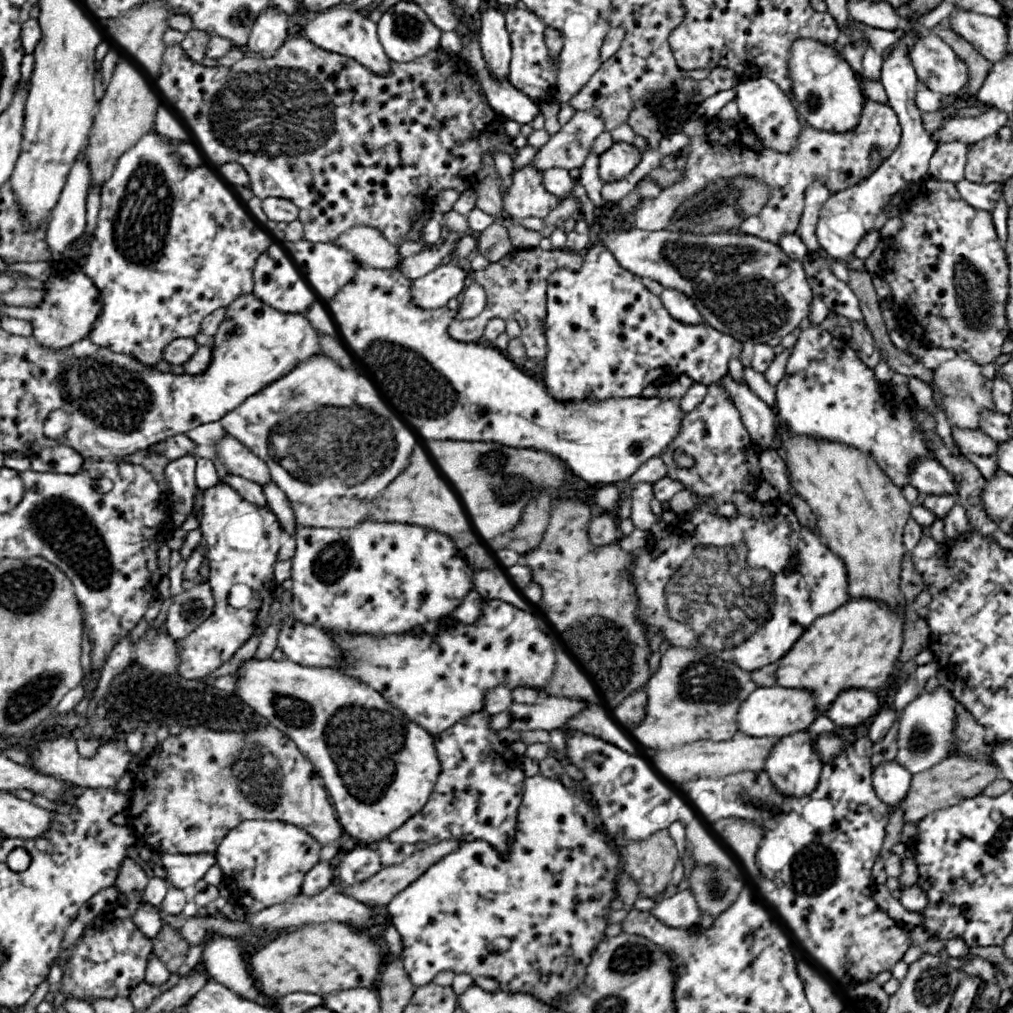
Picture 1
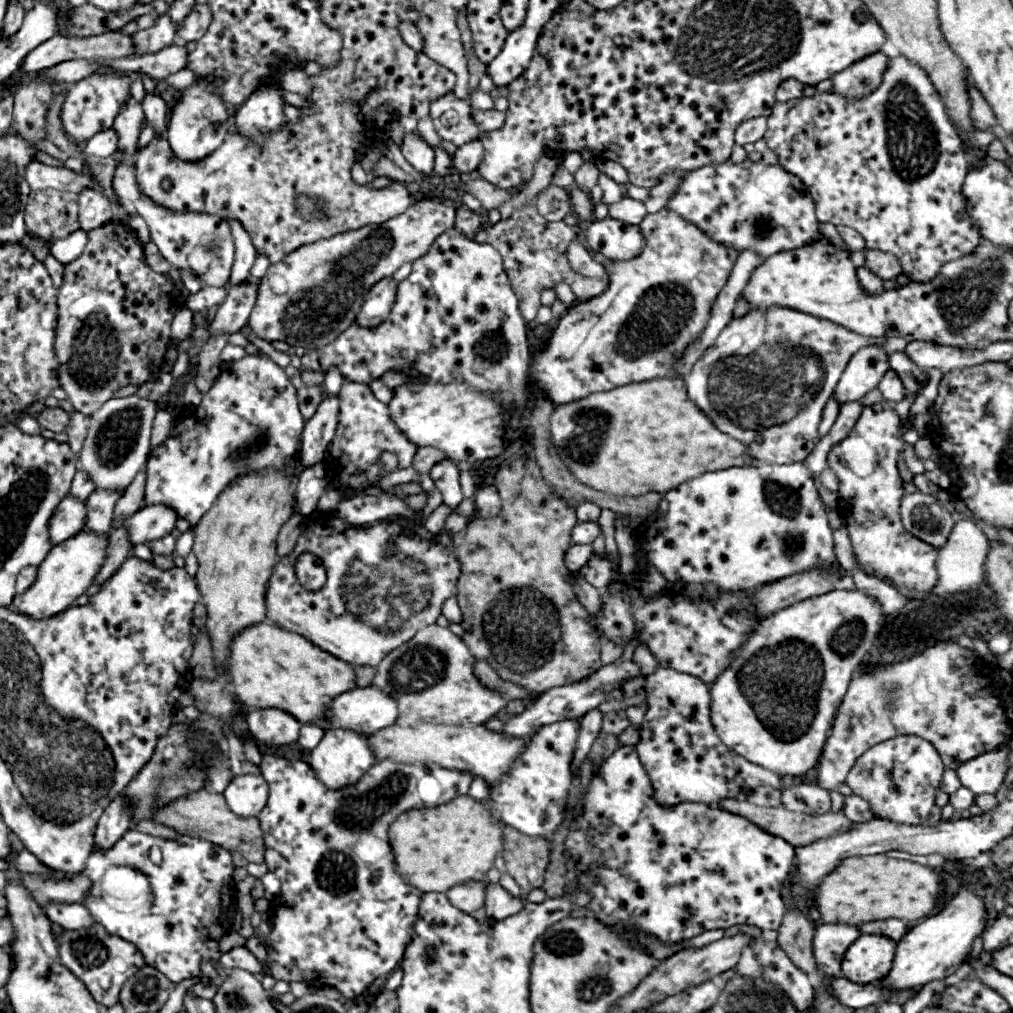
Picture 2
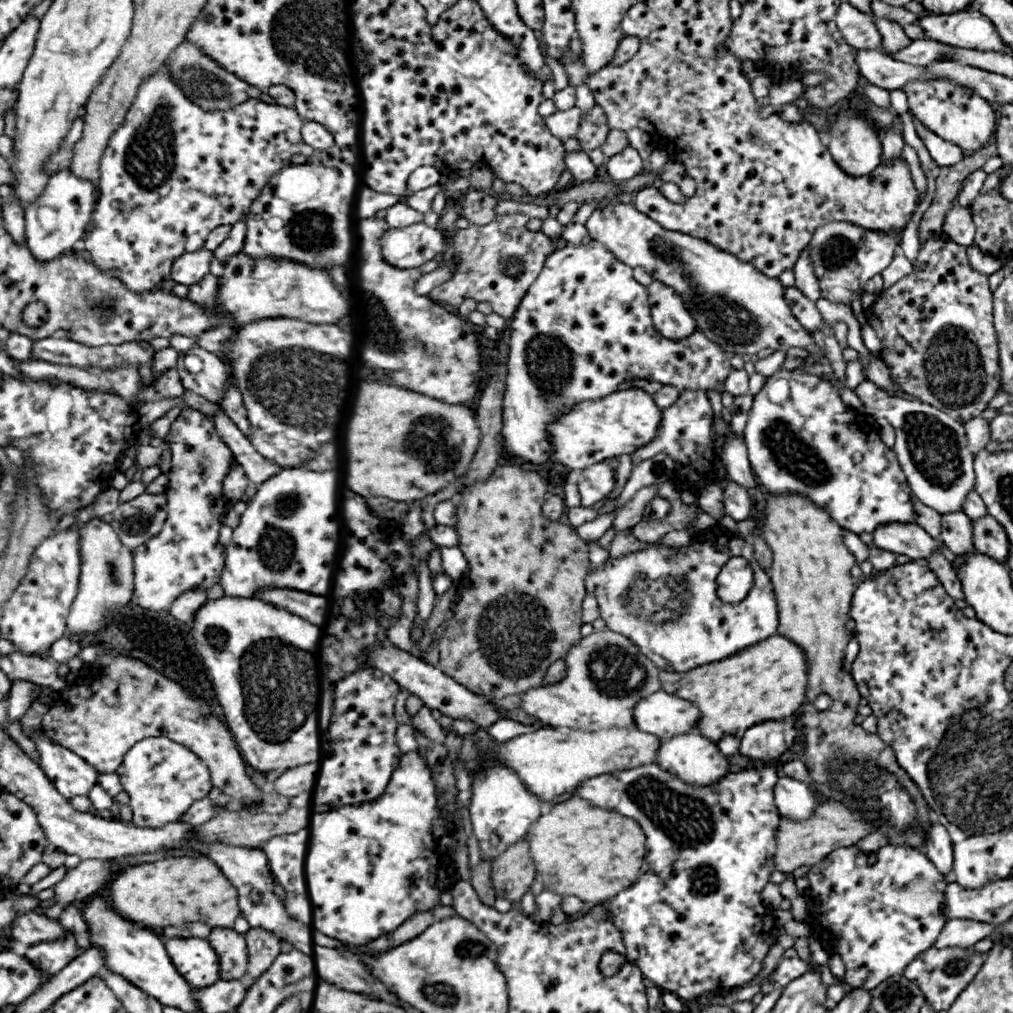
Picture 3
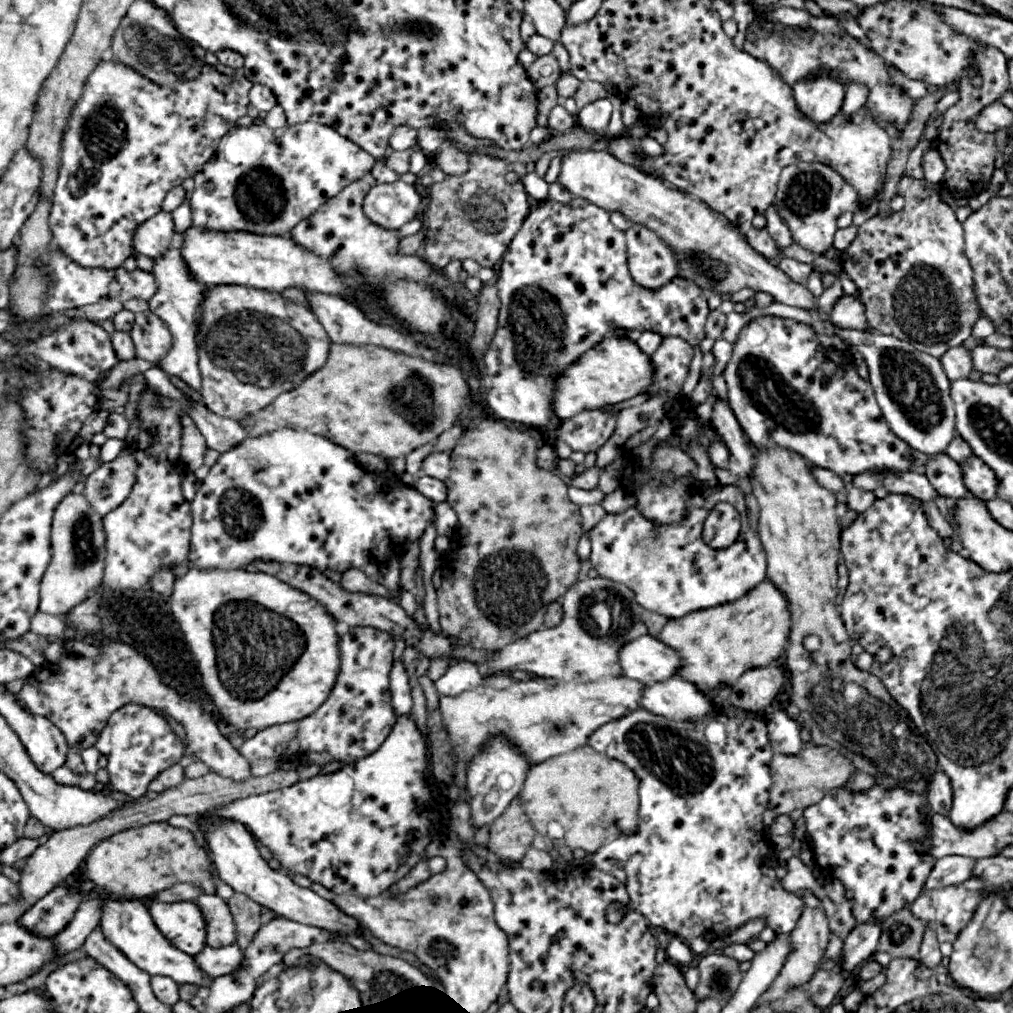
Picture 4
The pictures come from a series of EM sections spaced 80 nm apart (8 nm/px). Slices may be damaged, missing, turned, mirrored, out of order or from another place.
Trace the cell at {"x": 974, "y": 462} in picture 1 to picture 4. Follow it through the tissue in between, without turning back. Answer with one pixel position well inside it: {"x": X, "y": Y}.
{"x": 944, "y": 476}

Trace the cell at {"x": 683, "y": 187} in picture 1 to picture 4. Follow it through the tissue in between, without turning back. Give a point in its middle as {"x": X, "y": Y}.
{"x": 732, "y": 125}

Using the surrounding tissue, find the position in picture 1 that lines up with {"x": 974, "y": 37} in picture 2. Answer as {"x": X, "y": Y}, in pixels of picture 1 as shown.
{"x": 65, "y": 139}

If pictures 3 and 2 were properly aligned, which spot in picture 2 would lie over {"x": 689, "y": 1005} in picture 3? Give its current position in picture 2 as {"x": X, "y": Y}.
{"x": 350, "y": 998}

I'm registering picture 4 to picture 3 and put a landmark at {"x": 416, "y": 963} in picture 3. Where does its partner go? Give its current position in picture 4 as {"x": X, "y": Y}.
{"x": 420, "y": 920}

